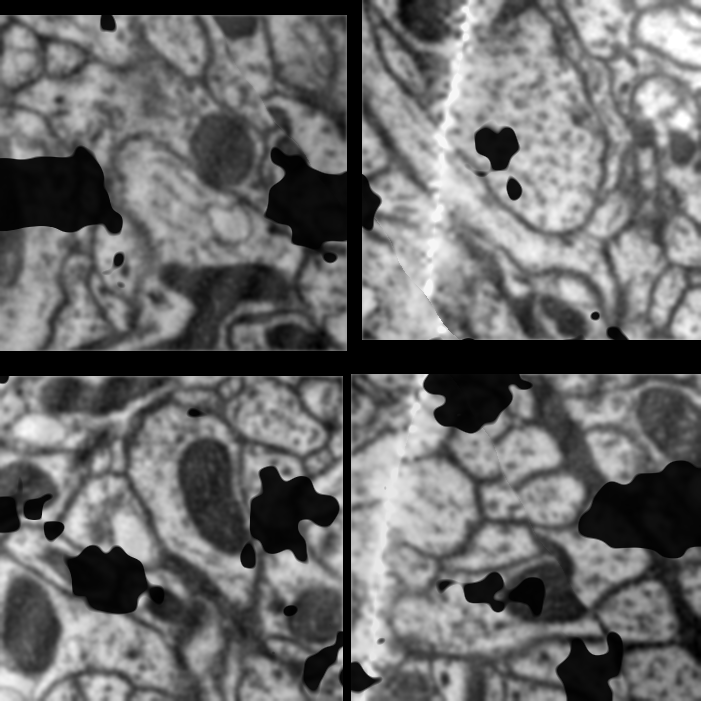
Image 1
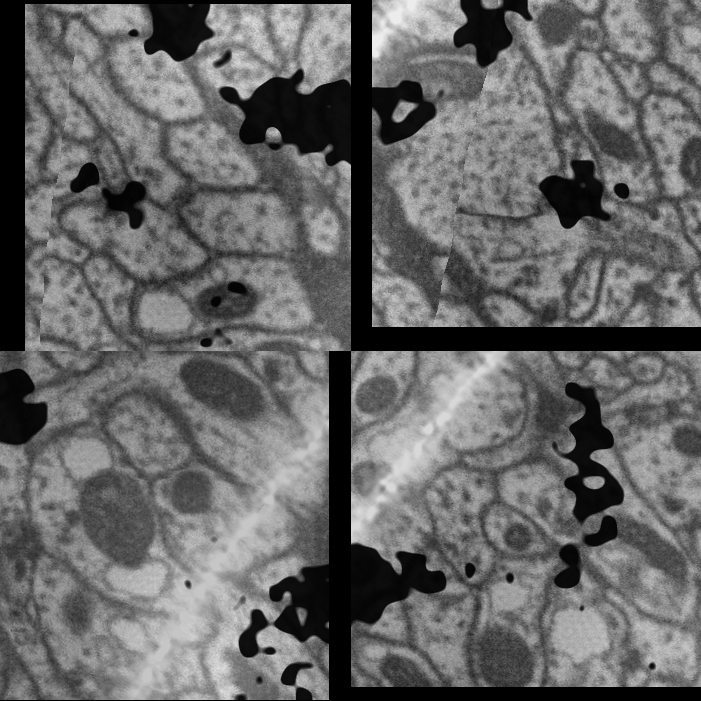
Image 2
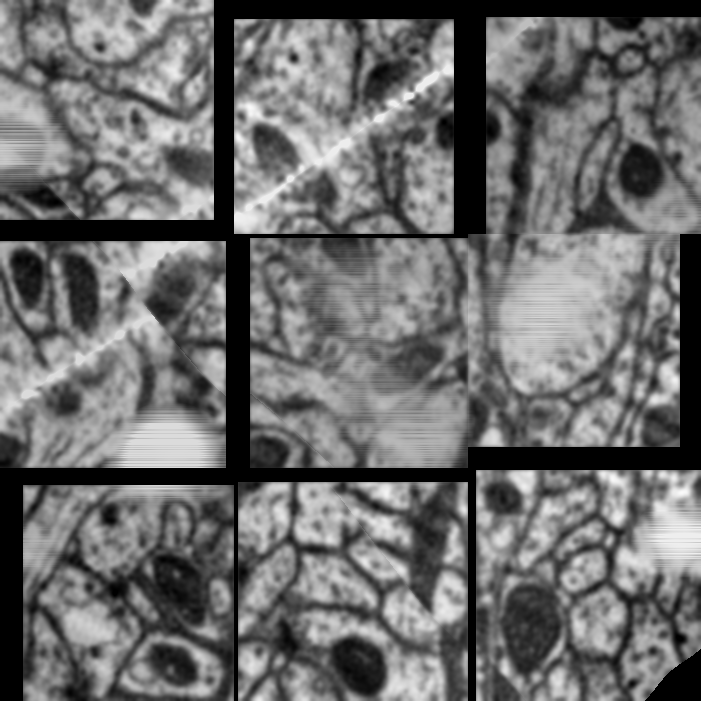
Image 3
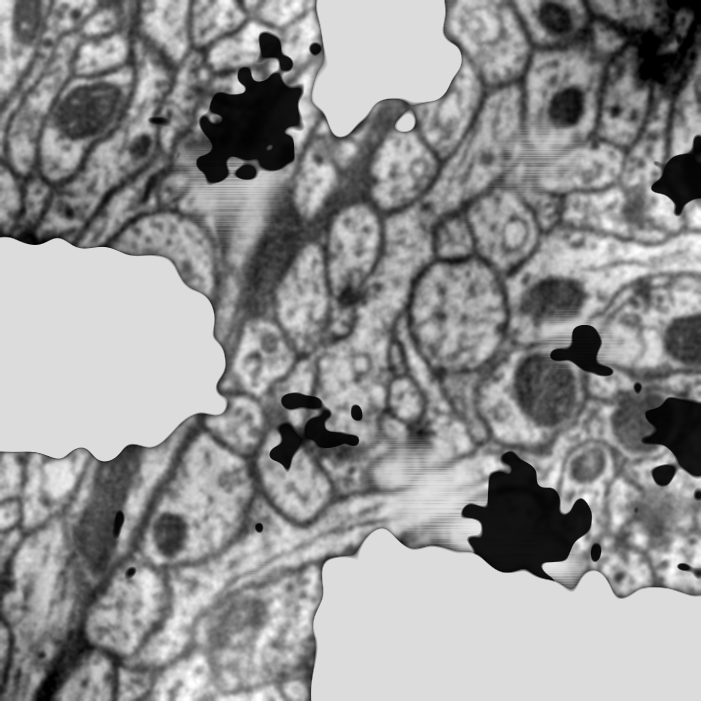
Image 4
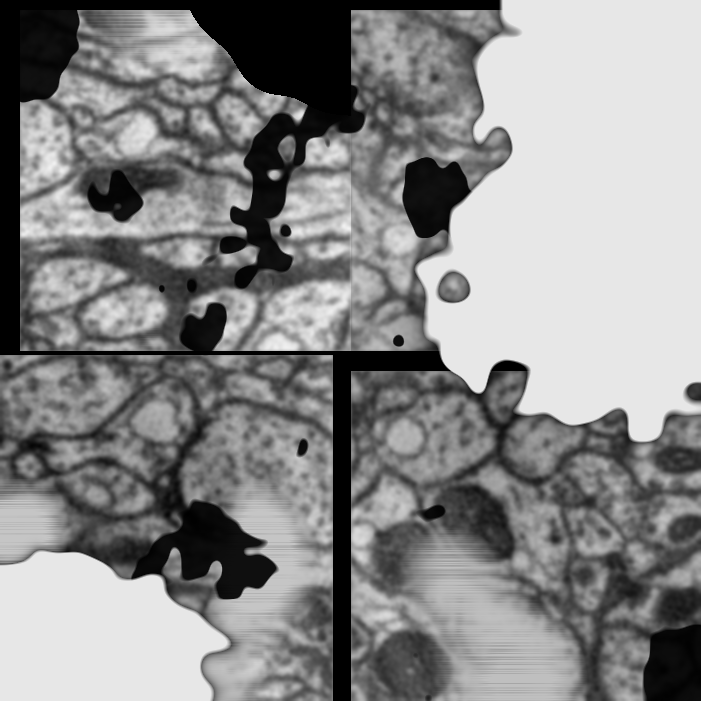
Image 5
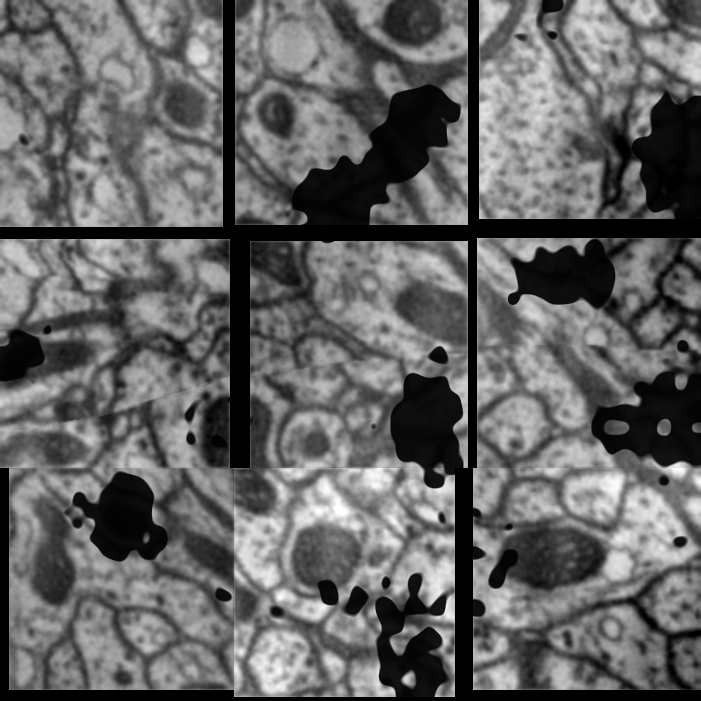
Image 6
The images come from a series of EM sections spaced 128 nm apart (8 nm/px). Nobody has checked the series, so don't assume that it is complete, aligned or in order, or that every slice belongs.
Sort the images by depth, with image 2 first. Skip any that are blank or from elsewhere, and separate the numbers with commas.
2, 4, 5, 3, 1, 6

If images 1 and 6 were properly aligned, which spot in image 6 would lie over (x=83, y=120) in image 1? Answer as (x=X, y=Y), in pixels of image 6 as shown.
(x=50, y=78)

